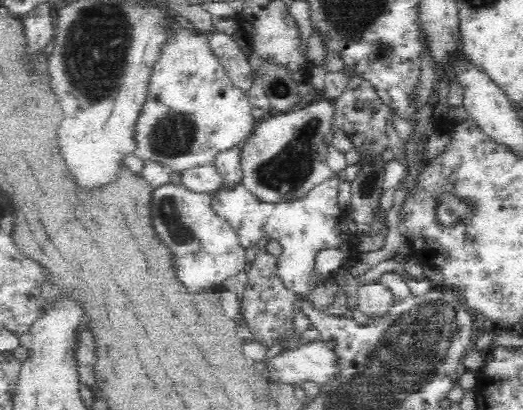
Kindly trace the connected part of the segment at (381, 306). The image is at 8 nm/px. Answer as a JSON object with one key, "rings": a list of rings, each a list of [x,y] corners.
{"rings":[[[381,281],[369,282],[369,284],[359,283],[358,285],[357,308],[369,318],[383,316],[396,302],[393,291]]]}

